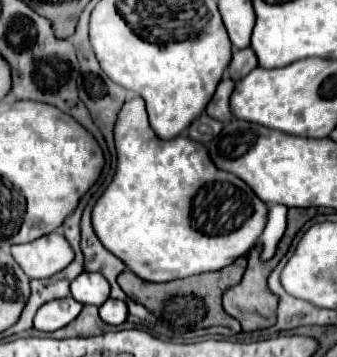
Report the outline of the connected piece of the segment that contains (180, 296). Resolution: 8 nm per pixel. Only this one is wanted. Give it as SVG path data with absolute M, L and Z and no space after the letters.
M239 257L229 267L223 267L219 271L201 273L201 275L193 275L193 277L187 277L187 279L171 281L171 283L149 283L149 281L135 277L135 273L131 273L129 269L125 269L117 277L117 283L129 299L147 307L159 321L167 323L173 331L183 333L183 331L191 331L191 329L205 329L205 327L211 327L211 325L221 325L221 327L229 327L235 333L239 333L241 331L239 321L233 319L231 315L227 315L221 307L221 293L227 287L233 287L241 281L245 267L247 267L247 259Z

